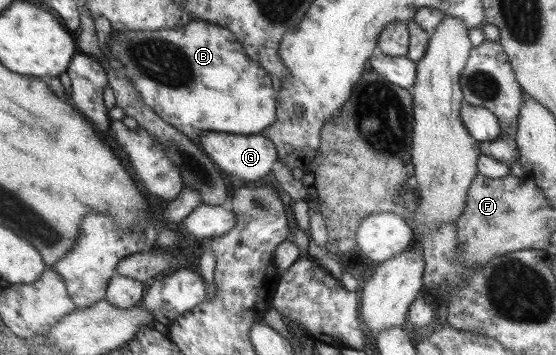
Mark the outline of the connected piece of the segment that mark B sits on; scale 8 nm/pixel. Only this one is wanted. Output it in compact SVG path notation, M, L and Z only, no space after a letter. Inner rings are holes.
M192 20L181 28L114 31L102 44L107 58L123 65L142 101L195 143L208 131L260 134L277 118L276 91L260 63L246 55L232 30Z

